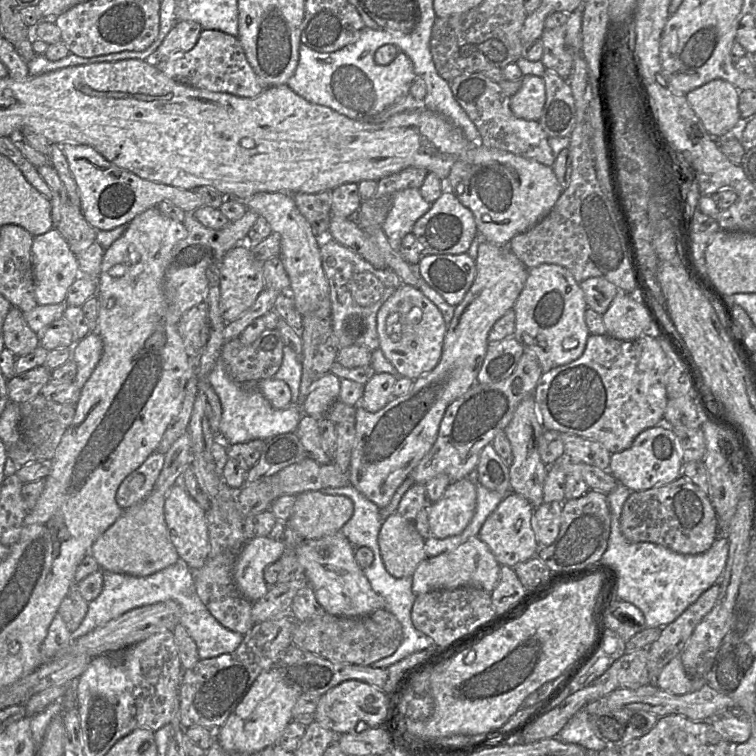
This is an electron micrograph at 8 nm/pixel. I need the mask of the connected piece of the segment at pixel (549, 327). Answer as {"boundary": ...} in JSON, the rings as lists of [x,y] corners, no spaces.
{"boundary":[[[541,264],[528,270],[528,277],[514,307],[515,330],[513,337],[524,351],[534,353],[542,373],[578,359],[584,352],[590,332],[585,322],[587,309],[584,292],[571,272],[557,264]]]}

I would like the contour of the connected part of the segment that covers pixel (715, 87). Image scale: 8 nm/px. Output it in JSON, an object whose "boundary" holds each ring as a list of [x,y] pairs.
{"boundary":[[[713,79],[686,94],[686,99],[714,138],[733,133],[741,123],[739,90],[723,79]]]}

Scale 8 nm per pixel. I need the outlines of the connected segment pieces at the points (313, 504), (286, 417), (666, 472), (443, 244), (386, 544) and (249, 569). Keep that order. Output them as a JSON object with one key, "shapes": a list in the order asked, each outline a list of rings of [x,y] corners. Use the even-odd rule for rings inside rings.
{"shapes":[[[[306,491],[296,495],[293,511],[286,523],[302,538],[312,540],[339,532],[352,514],[353,503],[349,498],[327,495],[321,491]]],[[[219,357],[215,366],[207,375],[207,380],[215,391],[221,404],[221,421],[218,438],[226,445],[249,442],[255,439],[263,441],[280,434],[296,431],[303,415],[300,406],[290,404],[284,409],[274,408],[258,389],[247,389],[234,381]]],[[[655,425],[639,433],[628,449],[611,454],[608,471],[631,491],[642,491],[683,476],[682,467],[682,448],[674,431]]],[[[443,191],[431,204],[429,210],[414,224],[412,234],[416,237],[422,255],[467,253],[478,230],[473,213],[461,204],[451,191]]],[[[398,513],[390,514],[382,523],[378,534],[380,554],[386,570],[395,578],[412,576],[419,563],[427,555],[425,539],[416,530],[413,521],[409,521]]],[[[268,536],[248,540],[234,566],[234,580],[240,592],[251,602],[261,599],[269,590],[264,580],[264,569],[280,559],[283,541]]]]}

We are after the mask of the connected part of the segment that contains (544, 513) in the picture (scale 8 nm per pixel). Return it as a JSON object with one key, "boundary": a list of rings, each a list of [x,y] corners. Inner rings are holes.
{"boundary":[[[543,502],[533,510],[533,530],[540,546],[551,545],[558,536],[563,503]]]}

